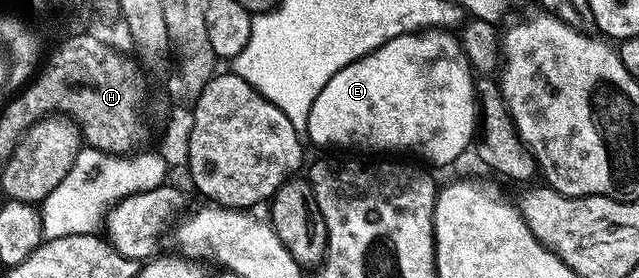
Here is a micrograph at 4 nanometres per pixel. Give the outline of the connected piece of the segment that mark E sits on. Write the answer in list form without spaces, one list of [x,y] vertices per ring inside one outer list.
[[[430,28],[425,32],[402,34],[385,42],[380,48],[376,48],[371,54],[365,54],[363,58],[357,58],[352,64],[340,68],[328,84],[316,96],[312,104],[312,112],[308,112],[308,128],[305,137],[310,138],[318,146],[343,146],[346,150],[407,150],[410,154],[419,154],[438,166],[446,166],[454,162],[466,150],[466,145],[473,143],[476,138],[476,78],[472,73],[472,67],[466,61],[466,55],[462,52],[462,43],[457,37],[454,38],[442,28]]]

